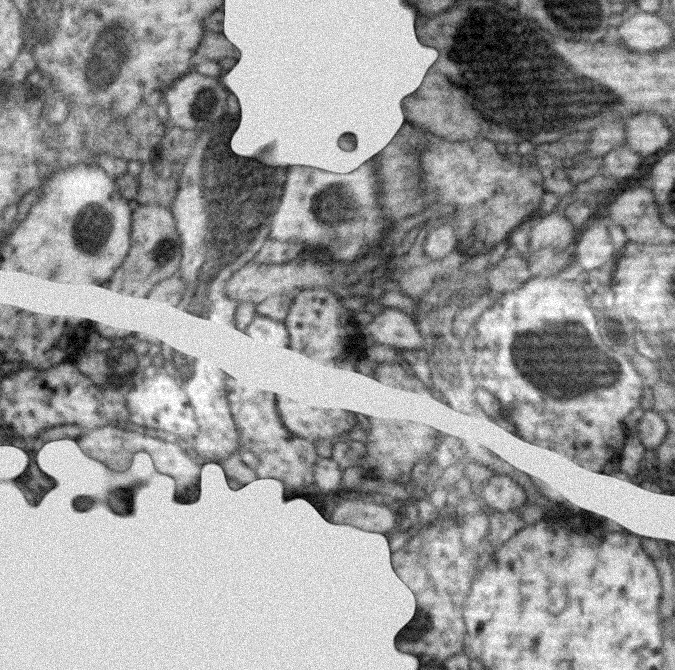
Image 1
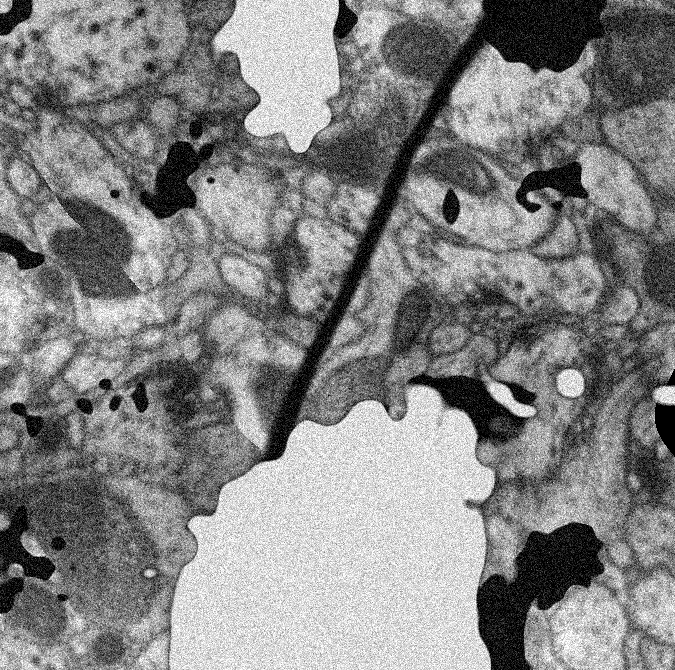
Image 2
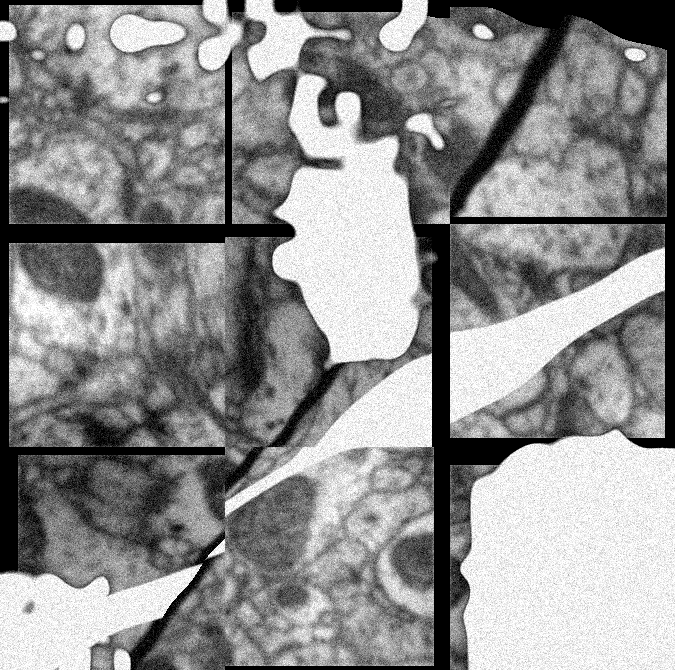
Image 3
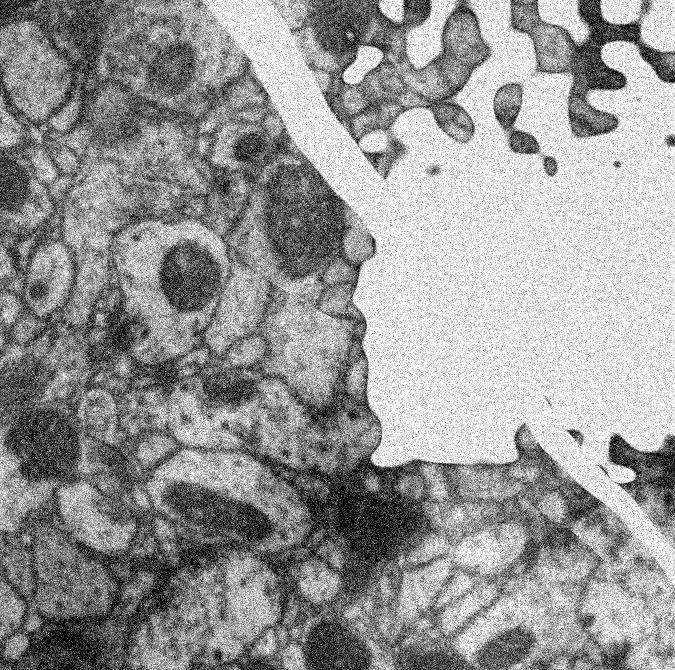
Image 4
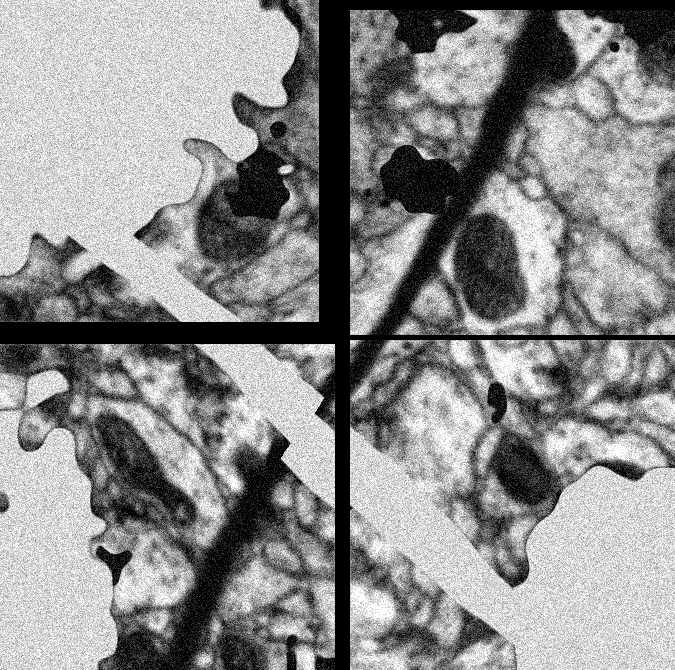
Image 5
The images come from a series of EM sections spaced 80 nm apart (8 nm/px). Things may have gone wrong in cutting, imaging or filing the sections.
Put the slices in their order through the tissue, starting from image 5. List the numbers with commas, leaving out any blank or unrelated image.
5, 4, 3, 2, 1

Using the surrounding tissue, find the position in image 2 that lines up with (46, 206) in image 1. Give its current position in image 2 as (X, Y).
(543, 443)

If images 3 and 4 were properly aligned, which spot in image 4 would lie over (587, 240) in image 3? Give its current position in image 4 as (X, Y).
(154, 623)

